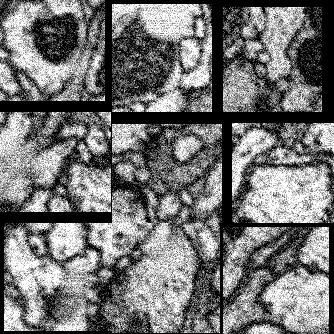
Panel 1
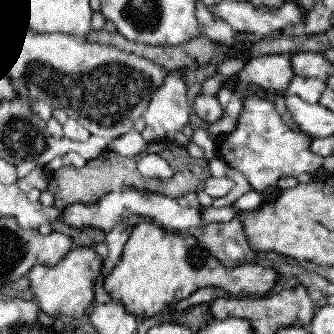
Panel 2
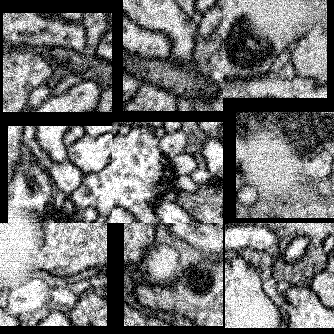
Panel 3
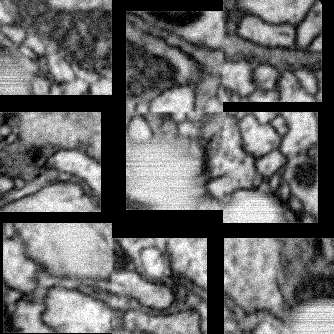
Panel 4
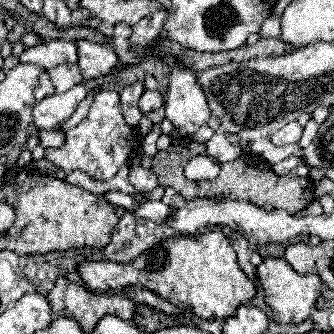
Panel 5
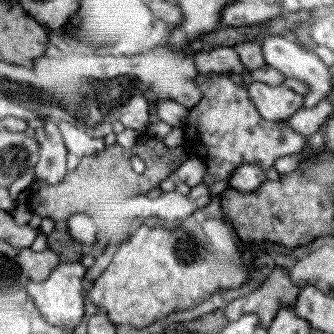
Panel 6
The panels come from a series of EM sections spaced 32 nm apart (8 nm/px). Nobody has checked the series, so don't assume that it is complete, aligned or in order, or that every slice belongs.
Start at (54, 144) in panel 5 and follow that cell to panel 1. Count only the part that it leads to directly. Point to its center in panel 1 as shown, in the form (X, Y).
(89, 261)

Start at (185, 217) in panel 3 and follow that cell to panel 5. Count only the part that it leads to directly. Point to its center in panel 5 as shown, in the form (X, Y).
(143, 180)

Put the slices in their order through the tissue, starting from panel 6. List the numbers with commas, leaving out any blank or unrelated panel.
6, 3, 4, 1, 2, 5

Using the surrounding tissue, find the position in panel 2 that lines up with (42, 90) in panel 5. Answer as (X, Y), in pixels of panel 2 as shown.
(330, 102)

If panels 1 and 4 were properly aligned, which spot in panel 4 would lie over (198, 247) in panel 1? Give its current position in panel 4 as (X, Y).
(163, 257)

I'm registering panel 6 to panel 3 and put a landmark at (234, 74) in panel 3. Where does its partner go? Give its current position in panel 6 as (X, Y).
(112, 54)

